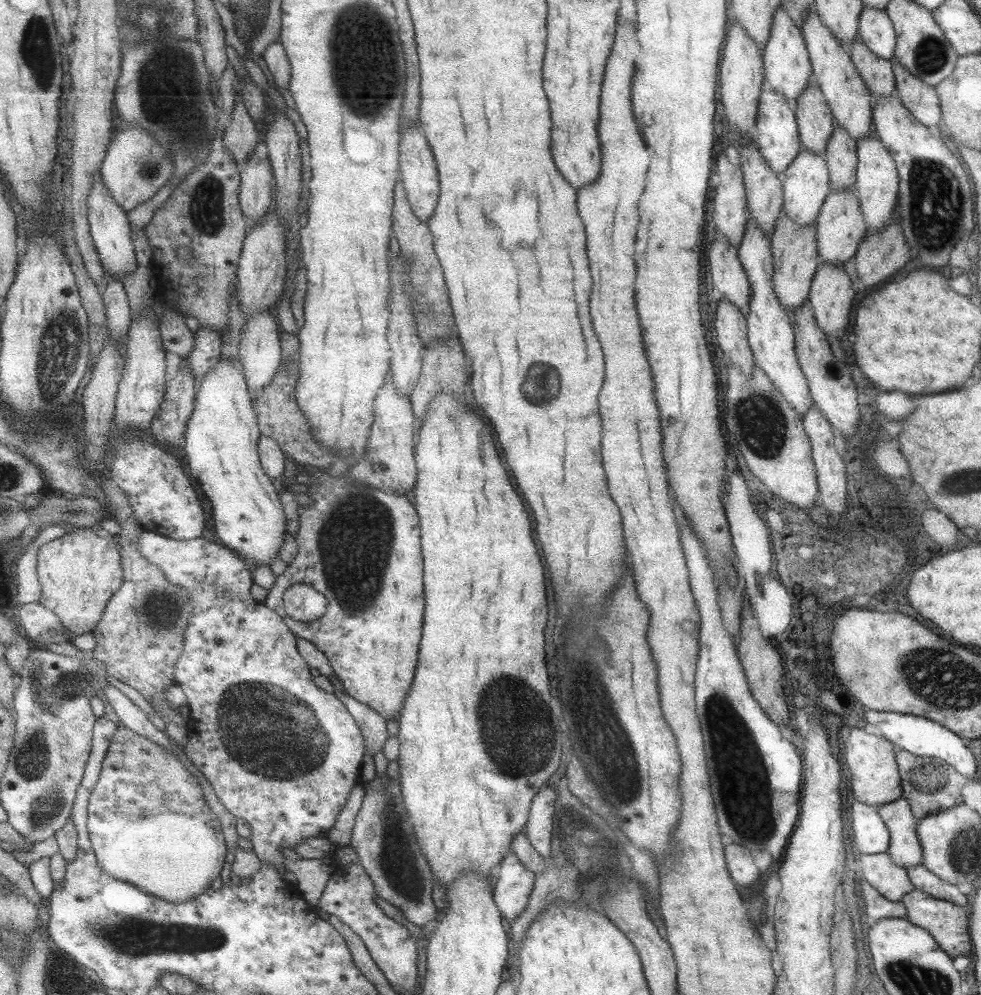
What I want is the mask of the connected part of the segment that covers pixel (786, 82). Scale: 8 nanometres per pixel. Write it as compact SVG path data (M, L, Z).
M781 6L774 13L774 22L772 22L770 31L769 42L763 49L765 84L767 88L771 87L776 94L782 94L789 101L788 104L794 106L796 98L802 94L802 90L806 90L808 82L812 81L813 68L805 39L801 28L794 24L790 14L786 14Z

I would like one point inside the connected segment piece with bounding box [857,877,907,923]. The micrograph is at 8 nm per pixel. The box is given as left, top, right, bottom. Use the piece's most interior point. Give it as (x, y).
(877, 906)

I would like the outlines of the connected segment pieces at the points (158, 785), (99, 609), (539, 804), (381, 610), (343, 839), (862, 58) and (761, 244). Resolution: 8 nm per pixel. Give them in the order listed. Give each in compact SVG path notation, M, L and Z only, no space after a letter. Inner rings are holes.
M121 724L112 740L100 782L90 798L89 827L102 868L118 880L141 887L170 902L186 903L212 888L228 863L229 843L223 820L210 806L206 788L172 750Z
M94 529L71 530L68 534L43 545L40 549L38 570L44 588L41 603L64 618L66 628L74 637L97 629L99 623L104 620L110 602L125 584L125 562L120 544L114 539L98 536Z
M547 785L538 793L527 828L527 833L530 835L533 845L548 860L552 859L558 795L560 795L558 788L552 788L550 785Z
M347 467L308 469L304 476L310 487L308 494L319 505L300 506L301 530L296 537L299 553L278 577L265 603L284 616L299 638L309 640L326 654L348 693L380 711L389 721L400 721L417 677L425 637L427 589L421 515L408 496L357 482L348 476L350 472L352 469ZM296 584L310 584L328 596L330 606L324 618L316 623L300 623L289 616L285 595Z
M356 784L354 790L352 790L352 794L350 794L350 800L346 802L344 810L342 810L340 816L338 816L338 822L334 824L334 828L328 833L328 839L336 843L340 848L351 843L355 817L361 808L365 796L366 791L363 788L363 784Z
M859 38L848 49L860 76L876 98L888 98L896 93L896 81L890 60L878 58Z
M748 218L744 238L737 248L740 263L750 281L750 312L746 316L748 342L756 360L755 364L764 370L764 374L802 418L812 408L813 398L796 356L792 319L780 304L774 290L774 259L771 250L771 236L764 234L760 226Z

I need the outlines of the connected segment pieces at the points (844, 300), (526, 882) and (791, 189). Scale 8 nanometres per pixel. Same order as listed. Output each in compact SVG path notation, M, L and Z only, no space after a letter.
M826 262L818 265L808 296L808 306L812 308L818 326L824 330L830 340L840 341L840 338L846 334L846 328L852 322L850 314L852 314L852 308L854 308L856 292L854 282L846 272L844 265L834 266L834 264L826 264Z
M510 852L495 879L495 897L501 910L510 923L518 920L530 906L537 875L514 852Z
M800 150L794 162L786 166L786 170L780 174L784 192L783 214L786 214L794 224L808 226L817 221L820 208L826 200L826 196L832 192L830 186L830 174L827 160L820 154L814 154L810 150Z

